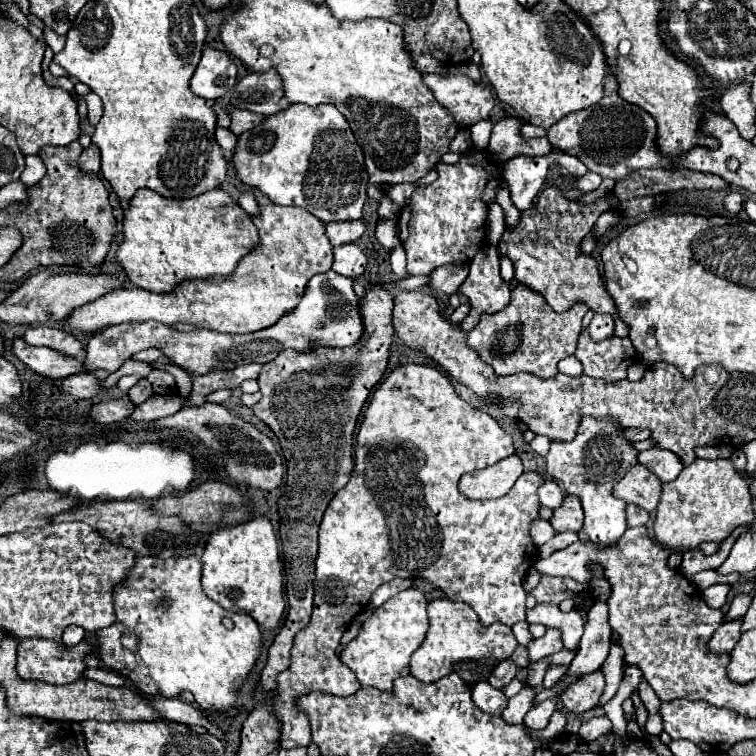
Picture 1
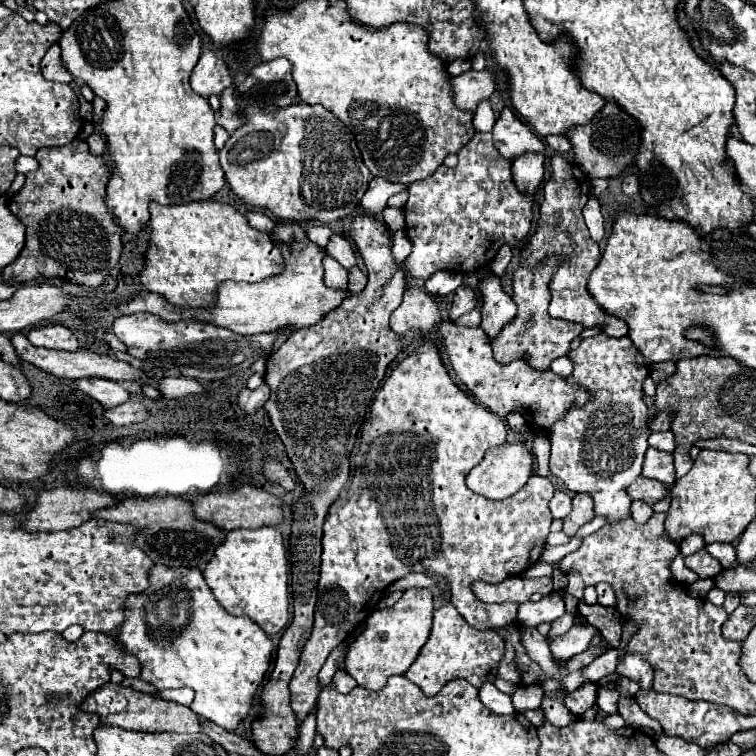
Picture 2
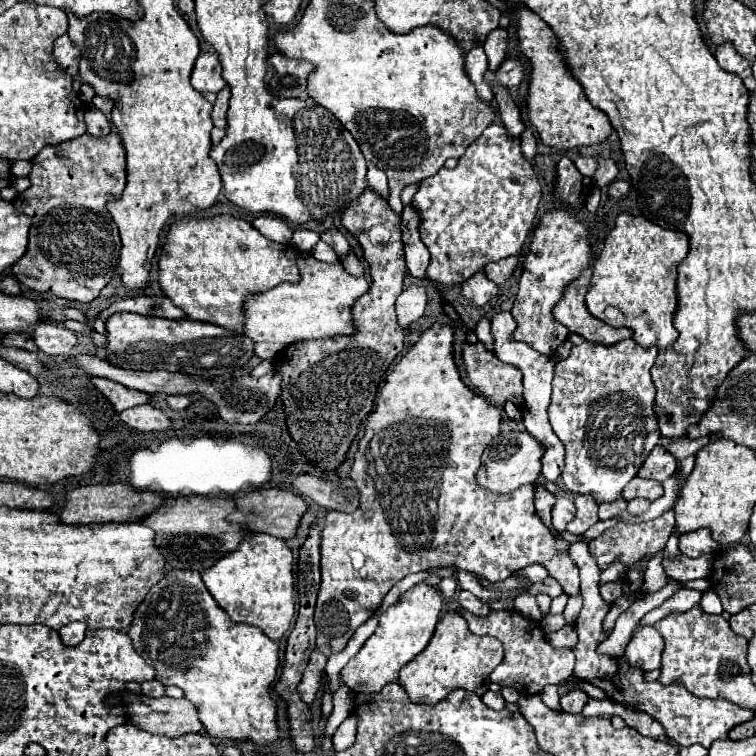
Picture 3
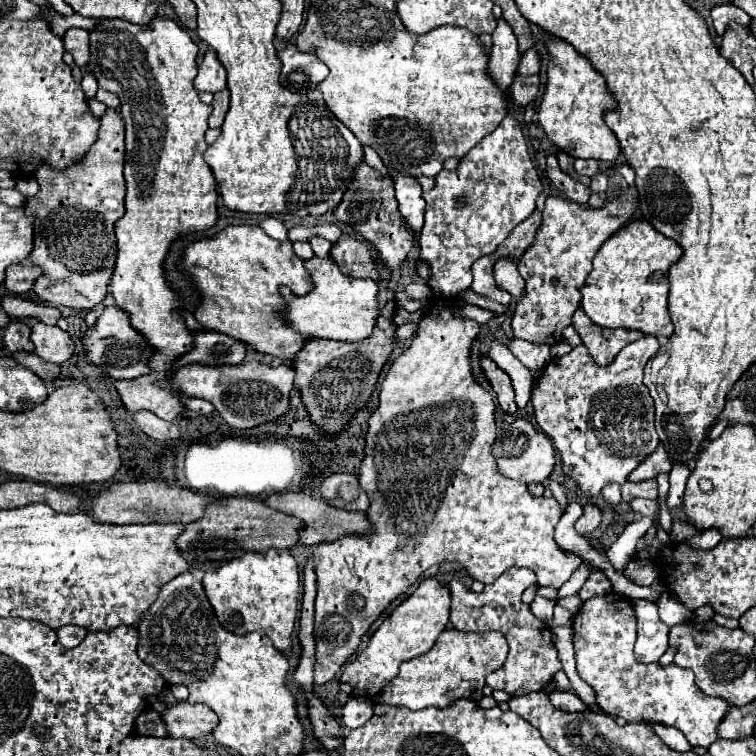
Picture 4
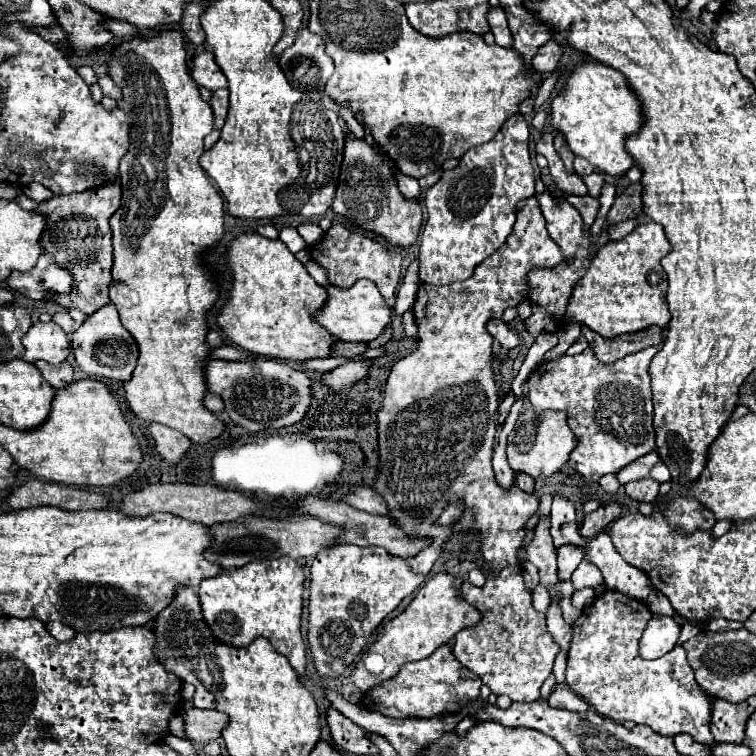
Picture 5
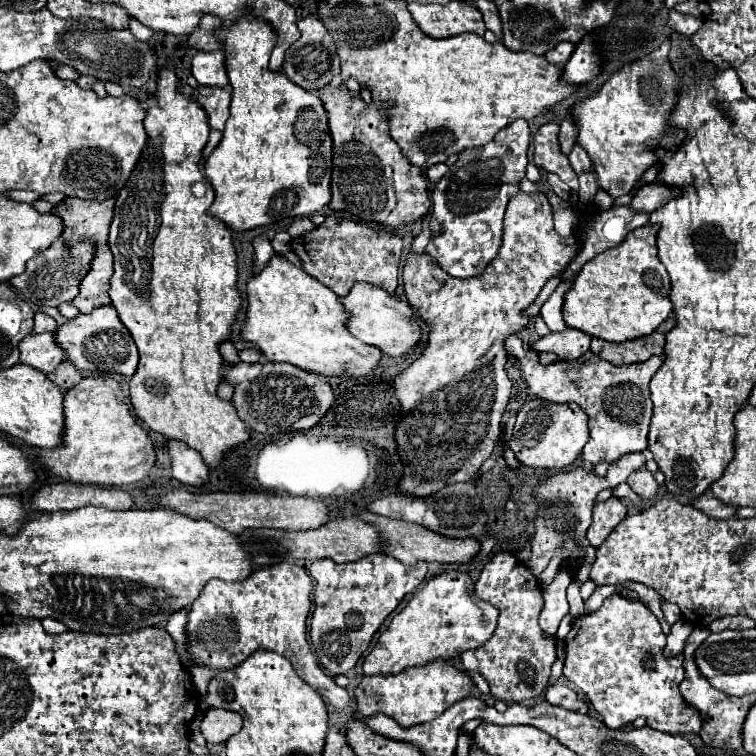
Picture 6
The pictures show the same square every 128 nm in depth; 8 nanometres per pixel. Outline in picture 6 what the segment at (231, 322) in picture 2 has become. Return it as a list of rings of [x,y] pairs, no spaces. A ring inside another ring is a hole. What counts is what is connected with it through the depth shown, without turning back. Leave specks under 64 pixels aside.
[[[356,282],[352,286],[350,294],[344,296],[340,302],[342,302],[344,310],[350,314],[350,318],[346,322],[348,332],[354,338],[380,348],[382,352],[388,352],[388,356],[406,354],[422,338],[422,326],[412,310],[412,306],[406,300],[398,300],[396,296],[390,296],[388,292],[380,290],[380,286],[374,286],[368,282]]]

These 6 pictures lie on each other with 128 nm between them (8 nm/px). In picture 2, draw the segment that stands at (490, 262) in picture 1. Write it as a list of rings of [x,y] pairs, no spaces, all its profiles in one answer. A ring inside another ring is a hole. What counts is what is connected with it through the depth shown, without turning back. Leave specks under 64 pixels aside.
[[[480,268],[480,272],[482,272],[482,278],[476,288],[478,296],[482,300],[480,328],[488,336],[496,336],[498,330],[502,328],[502,324],[508,324],[508,320],[512,320],[512,316],[516,316],[516,304],[502,290],[500,278],[496,274],[492,274],[486,268]]]

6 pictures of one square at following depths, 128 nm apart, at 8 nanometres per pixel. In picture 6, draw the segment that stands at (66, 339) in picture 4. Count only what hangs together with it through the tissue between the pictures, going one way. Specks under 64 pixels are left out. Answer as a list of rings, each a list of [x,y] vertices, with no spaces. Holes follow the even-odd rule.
[[[54,332],[44,334],[28,334],[20,342],[20,362],[28,364],[44,374],[56,370],[56,366],[66,358],[64,348],[56,342]]]

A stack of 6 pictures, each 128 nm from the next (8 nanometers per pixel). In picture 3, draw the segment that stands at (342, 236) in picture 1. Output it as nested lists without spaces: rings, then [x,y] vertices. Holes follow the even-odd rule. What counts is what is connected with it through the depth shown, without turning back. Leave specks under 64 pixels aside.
[[[304,228],[296,230],[294,236],[292,236],[292,244],[294,244],[296,248],[304,250],[304,252],[310,252],[310,250],[316,246],[318,240],[320,240],[320,234],[318,234],[318,232],[314,232],[314,230],[304,230]]]

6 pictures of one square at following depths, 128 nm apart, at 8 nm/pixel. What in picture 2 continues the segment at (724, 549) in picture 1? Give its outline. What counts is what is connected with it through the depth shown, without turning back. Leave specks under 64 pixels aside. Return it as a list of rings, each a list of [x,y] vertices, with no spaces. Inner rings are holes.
[[[698,550],[698,552],[690,554],[690,556],[686,556],[686,558],[684,558],[684,564],[686,564],[690,570],[694,570],[700,578],[716,576],[716,574],[720,574],[720,570],[722,570],[720,562],[718,562],[716,558],[712,558],[706,550]]]

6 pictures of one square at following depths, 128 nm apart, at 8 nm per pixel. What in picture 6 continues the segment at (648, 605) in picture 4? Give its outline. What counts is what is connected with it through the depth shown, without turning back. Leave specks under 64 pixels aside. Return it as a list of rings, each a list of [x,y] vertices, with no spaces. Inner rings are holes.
[[[680,618],[676,624],[672,624],[670,634],[666,636],[666,646],[662,648],[664,656],[676,656],[678,652],[682,652],[684,642],[686,642],[686,638],[690,636],[690,632],[692,632],[692,624],[688,624],[688,622],[682,620],[682,618]]]

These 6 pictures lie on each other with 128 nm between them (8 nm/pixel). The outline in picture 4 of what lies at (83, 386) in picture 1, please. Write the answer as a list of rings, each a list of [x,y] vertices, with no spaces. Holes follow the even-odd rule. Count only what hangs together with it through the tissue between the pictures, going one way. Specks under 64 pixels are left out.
[[[156,16],[150,24],[136,26],[126,20],[104,18],[98,20],[96,30],[90,30],[88,34],[90,34],[90,60],[86,64],[86,70],[94,74],[100,88],[118,94],[120,116],[126,124],[126,166],[124,166],[124,178],[128,186],[126,214],[116,222],[118,258],[116,258],[110,292],[116,300],[116,306],[120,306],[130,314],[132,326],[140,330],[156,348],[156,356],[152,358],[152,374],[134,380],[114,380],[114,386],[128,412],[150,410],[162,420],[172,422],[178,416],[182,416],[184,410],[180,404],[180,394],[172,390],[156,388],[154,382],[164,378],[172,370],[172,360],[176,360],[180,354],[184,354],[190,348],[192,336],[190,330],[184,326],[182,318],[178,316],[182,304],[178,302],[178,296],[170,292],[170,288],[166,286],[162,262],[166,258],[170,242],[178,238],[178,234],[188,230],[206,230],[218,218],[216,180],[212,168],[202,158],[204,150],[208,148],[204,140],[204,132],[208,130],[206,120],[212,108],[200,102],[198,92],[192,86],[192,80],[196,76],[198,46],[192,42],[188,32],[176,20]]]

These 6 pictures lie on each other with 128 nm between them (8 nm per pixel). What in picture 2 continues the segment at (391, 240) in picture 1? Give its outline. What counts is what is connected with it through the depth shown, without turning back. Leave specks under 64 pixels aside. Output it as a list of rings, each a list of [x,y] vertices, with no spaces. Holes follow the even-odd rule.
[[[372,178],[370,186],[368,186],[368,192],[364,194],[364,200],[362,200],[362,208],[376,220],[382,218],[382,210],[386,208],[386,200],[392,196],[392,194],[398,194],[402,190],[408,190],[406,184],[394,184],[394,182],[388,182],[384,178]]]

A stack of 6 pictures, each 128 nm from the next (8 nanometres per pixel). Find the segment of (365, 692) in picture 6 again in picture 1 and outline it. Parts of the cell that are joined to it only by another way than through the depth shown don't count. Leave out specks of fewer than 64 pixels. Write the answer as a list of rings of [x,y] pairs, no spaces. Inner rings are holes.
[[[434,598],[428,604],[428,618],[430,618],[428,634],[410,660],[412,676],[416,676],[422,682],[440,680],[442,676],[452,672],[452,666],[456,662],[476,660],[486,662],[488,666],[496,666],[500,660],[510,658],[518,644],[516,638],[512,636],[512,630],[506,624],[496,622],[492,626],[484,626],[478,620],[478,614],[466,602],[452,602],[450,598]]]

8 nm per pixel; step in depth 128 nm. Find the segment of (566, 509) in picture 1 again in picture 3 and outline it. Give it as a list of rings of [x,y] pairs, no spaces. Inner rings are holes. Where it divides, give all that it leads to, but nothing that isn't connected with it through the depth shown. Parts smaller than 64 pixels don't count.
[[[576,496],[574,504],[576,504],[576,516],[566,526],[566,530],[574,536],[580,536],[598,522],[598,504],[596,500],[592,500],[592,496]]]

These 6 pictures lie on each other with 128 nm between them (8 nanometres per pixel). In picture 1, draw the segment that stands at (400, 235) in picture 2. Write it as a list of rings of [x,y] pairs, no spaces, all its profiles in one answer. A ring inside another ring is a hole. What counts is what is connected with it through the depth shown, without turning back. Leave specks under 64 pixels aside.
[[[396,246],[394,252],[390,254],[390,262],[392,262],[392,272],[396,274],[396,278],[408,278],[408,270],[406,270],[406,256],[402,246]]]

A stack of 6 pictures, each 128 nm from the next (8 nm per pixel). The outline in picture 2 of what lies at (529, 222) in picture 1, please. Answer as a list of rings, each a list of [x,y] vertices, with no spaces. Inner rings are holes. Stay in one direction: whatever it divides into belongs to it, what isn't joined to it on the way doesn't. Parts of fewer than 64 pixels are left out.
[[[562,156],[552,158],[552,178],[544,186],[544,202],[540,204],[540,218],[536,220],[536,232],[528,234],[528,240],[522,246],[520,266],[532,270],[540,266],[544,260],[560,256],[562,264],[552,274],[548,286],[552,294],[550,308],[548,308],[550,316],[570,320],[570,322],[582,322],[584,328],[592,328],[600,322],[604,324],[604,332],[608,336],[620,338],[628,332],[624,320],[604,312],[600,304],[592,300],[592,294],[586,288],[588,278],[600,260],[600,248],[590,238],[582,216],[582,208],[588,200],[588,190],[590,190],[590,180],[574,162],[568,162]]]

